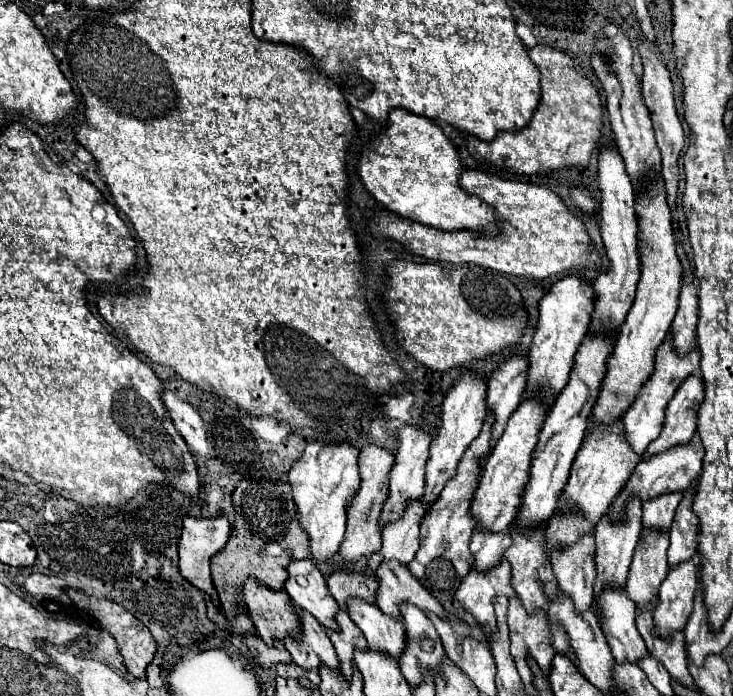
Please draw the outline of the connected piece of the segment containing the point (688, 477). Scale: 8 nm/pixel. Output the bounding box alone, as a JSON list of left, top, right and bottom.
[611,434,703,520]

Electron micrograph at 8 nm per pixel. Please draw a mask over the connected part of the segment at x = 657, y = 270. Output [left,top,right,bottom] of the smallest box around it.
[591,178,683,424]

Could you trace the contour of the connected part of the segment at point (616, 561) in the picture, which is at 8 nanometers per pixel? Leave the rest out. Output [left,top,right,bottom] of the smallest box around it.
[595,500,643,596]

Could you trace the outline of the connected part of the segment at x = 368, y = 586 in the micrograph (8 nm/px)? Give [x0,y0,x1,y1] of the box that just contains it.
[327,570,377,610]

